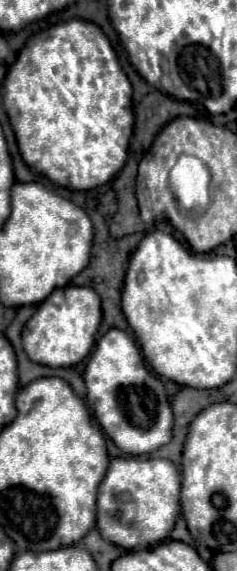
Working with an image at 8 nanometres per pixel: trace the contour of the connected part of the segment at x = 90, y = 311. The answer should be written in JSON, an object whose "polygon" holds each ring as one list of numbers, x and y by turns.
{"polygon":[[67,285,55,289,23,327,23,349,33,363,49,367,77,365,93,347,101,323,101,301,91,287]]}

